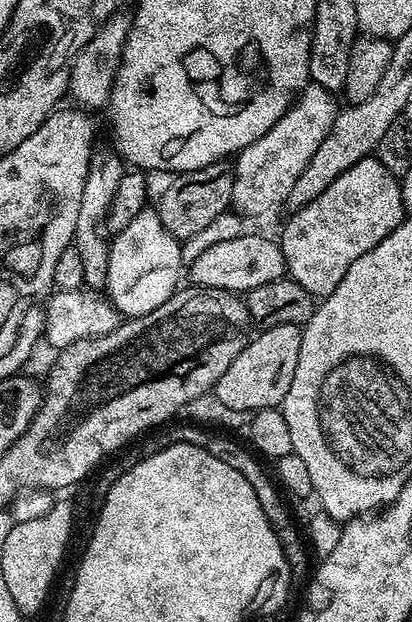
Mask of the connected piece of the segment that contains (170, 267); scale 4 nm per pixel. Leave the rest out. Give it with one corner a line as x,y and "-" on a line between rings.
148,209
137,213
137,217
110,240
105,291
112,306
122,316
153,313
153,309
165,305
165,301
175,294
180,286
179,270
182,267
184,270
180,240
167,232
158,210

